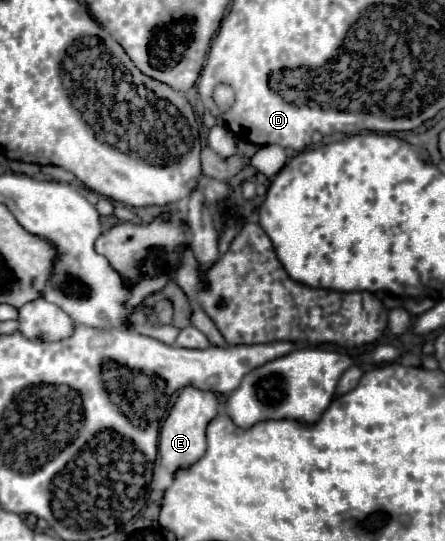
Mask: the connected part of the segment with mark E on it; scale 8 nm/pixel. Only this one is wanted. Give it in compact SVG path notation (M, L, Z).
M184 386L178 392L174 406L162 422L158 436L158 454L162 466L174 474L178 468L194 464L206 452L206 426L218 414L218 398L214 392L200 390L194 386Z

